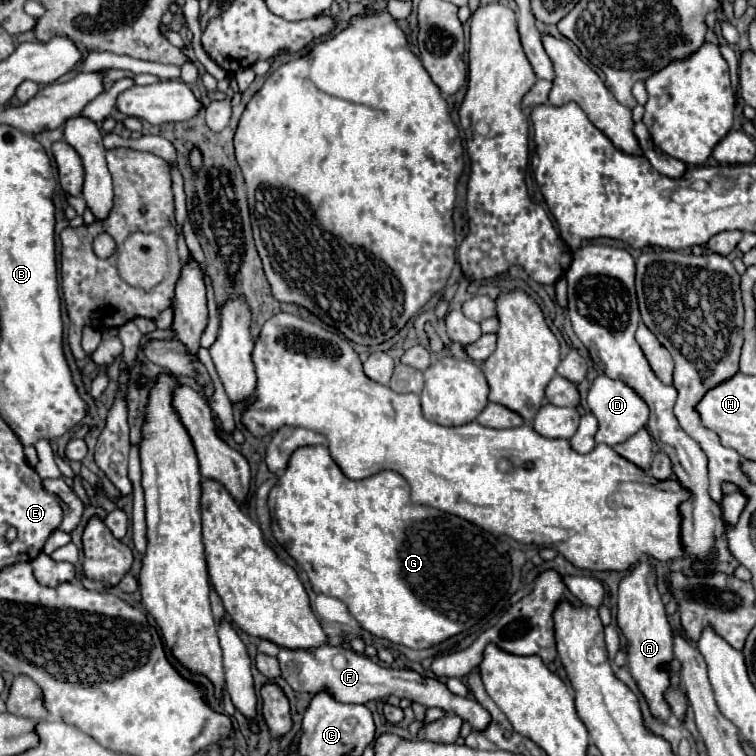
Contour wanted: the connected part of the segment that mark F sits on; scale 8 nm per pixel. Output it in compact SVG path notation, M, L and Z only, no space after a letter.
M320 645L314 649L280 649L278 661L282 677L294 691L318 693L322 689L328 689L340 703L368 703L388 695L396 695L400 699L410 699L412 703L420 703L424 707L438 707L446 713L456 713L458 717L468 721L476 733L488 729L488 721L492 719L490 713L476 699L454 695L438 677L426 677L406 669L380 667L370 657L354 653L352 649L332 645Z

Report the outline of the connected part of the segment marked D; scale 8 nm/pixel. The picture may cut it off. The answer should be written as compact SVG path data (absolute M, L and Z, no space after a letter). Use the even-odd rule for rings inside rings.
M598 375L588 391L588 407L592 415L598 419L598 433L596 433L596 443L606 443L606 445L616 445L626 441L630 435L634 435L638 429L646 427L648 421L648 405L646 401L624 381L610 379L608 375Z

